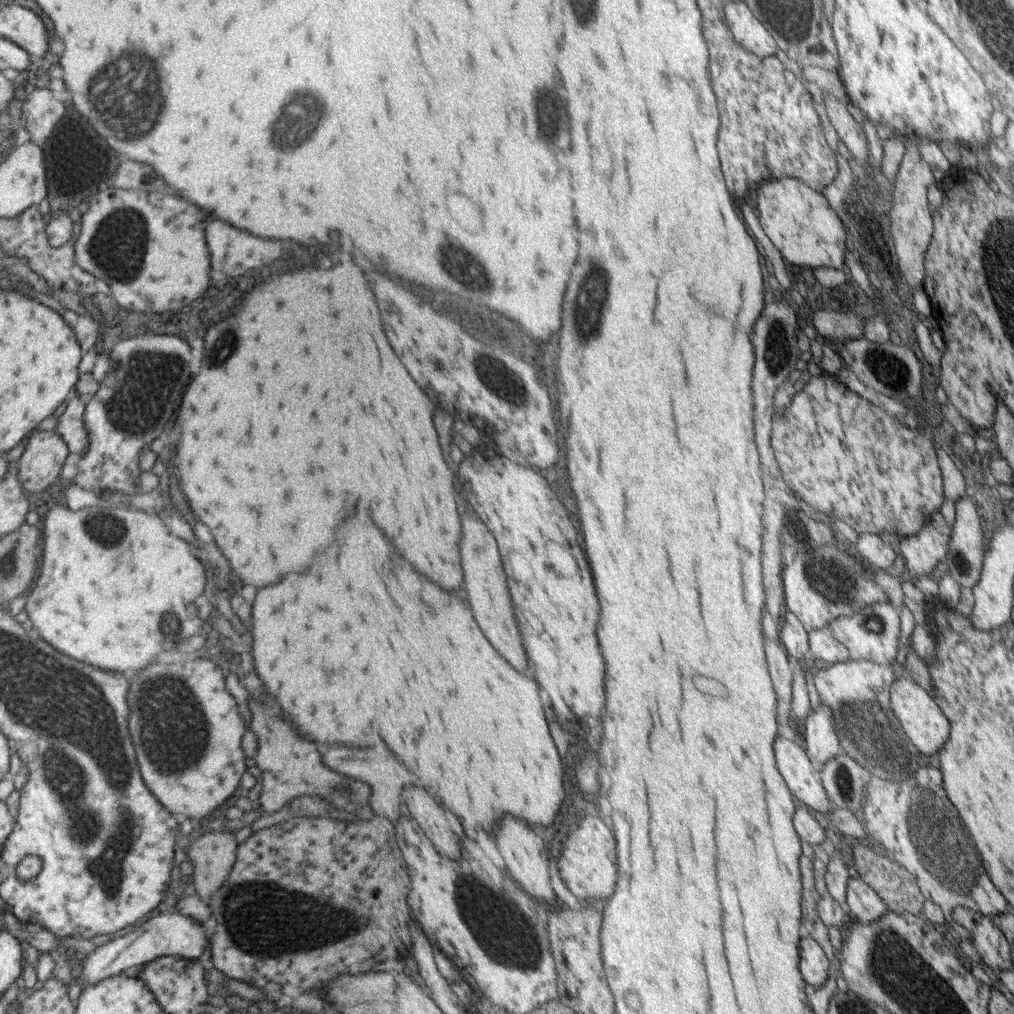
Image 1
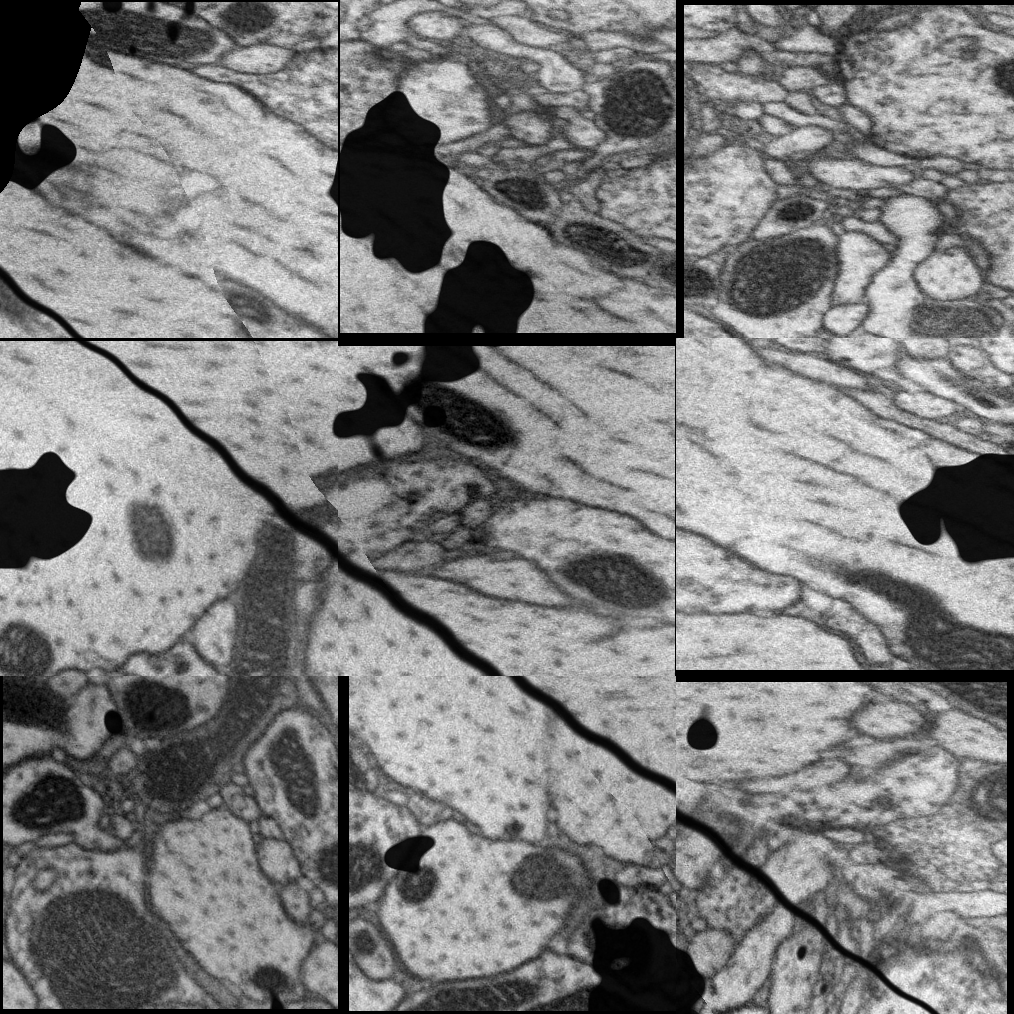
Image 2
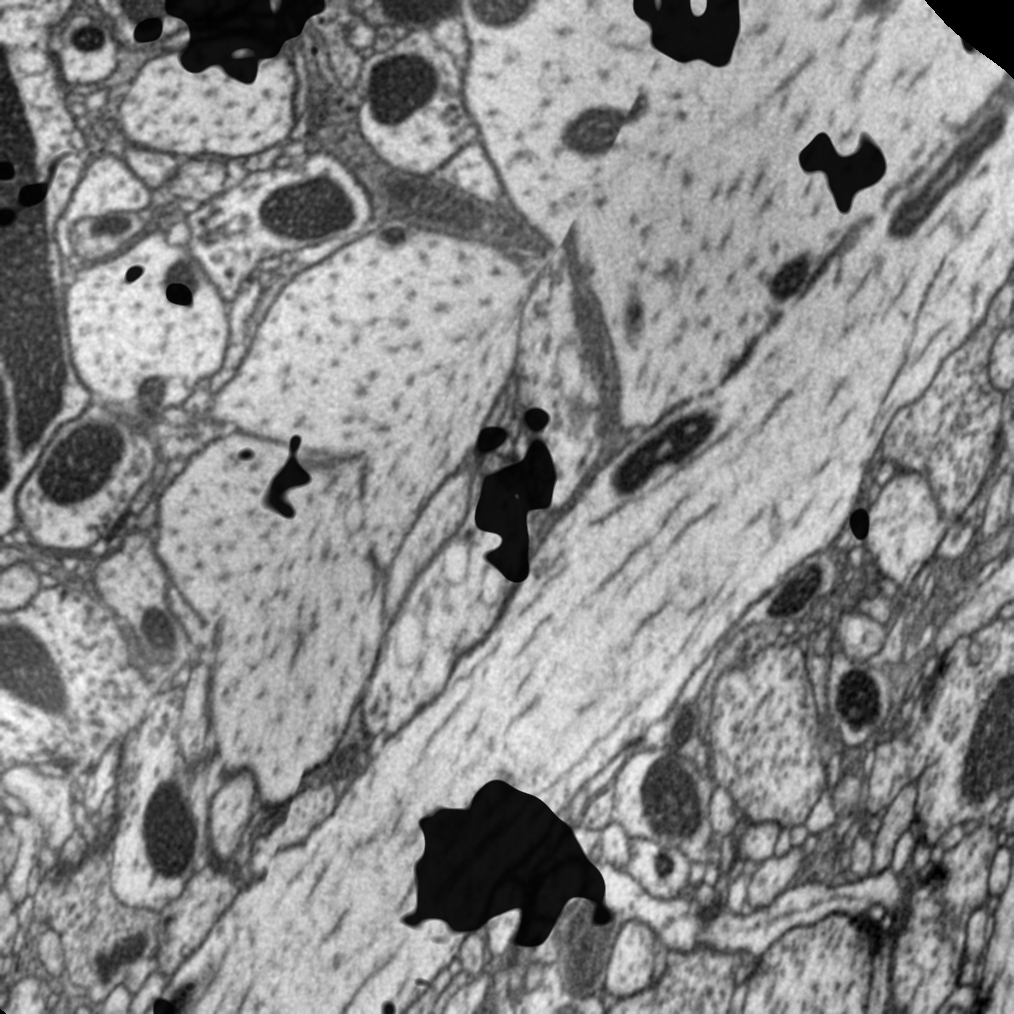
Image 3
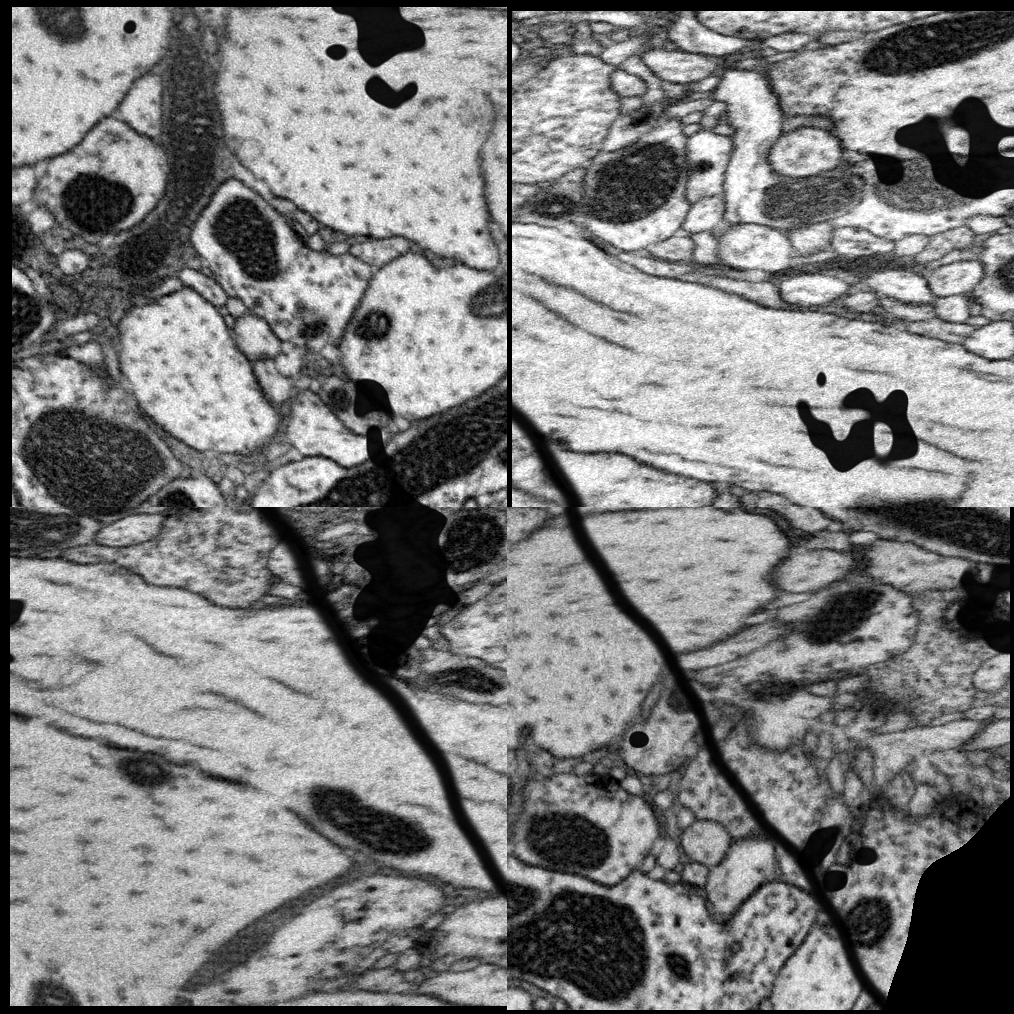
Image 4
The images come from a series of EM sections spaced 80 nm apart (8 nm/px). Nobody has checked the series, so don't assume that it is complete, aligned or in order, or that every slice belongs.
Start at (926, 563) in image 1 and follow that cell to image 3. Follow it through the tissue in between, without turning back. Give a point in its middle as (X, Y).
(758, 843)

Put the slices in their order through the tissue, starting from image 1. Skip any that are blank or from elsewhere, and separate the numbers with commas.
1, 3, 4, 2

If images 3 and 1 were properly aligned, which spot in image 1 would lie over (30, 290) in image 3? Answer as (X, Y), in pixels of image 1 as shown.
(11, 654)

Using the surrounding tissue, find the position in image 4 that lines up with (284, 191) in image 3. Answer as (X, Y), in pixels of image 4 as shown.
(235, 266)

